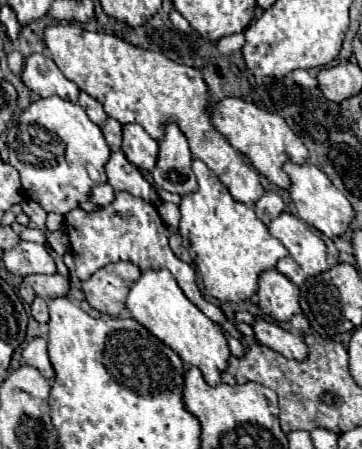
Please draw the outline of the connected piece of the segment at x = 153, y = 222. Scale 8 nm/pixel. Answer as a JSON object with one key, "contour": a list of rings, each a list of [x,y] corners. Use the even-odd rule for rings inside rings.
{"contour":[[[118,193],[116,199],[102,207],[100,211],[94,213],[84,213],[82,209],[74,209],[72,213],[66,215],[64,221],[64,229],[70,237],[70,245],[72,245],[72,255],[76,261],[76,275],[80,281],[86,281],[90,275],[94,275],[100,267],[106,267],[110,263],[118,263],[118,261],[130,261],[134,265],[138,265],[142,271],[144,269],[152,269],[152,271],[160,271],[160,269],[168,269],[174,279],[178,281],[180,289],[184,291],[184,295],[204,313],[208,315],[212,321],[220,323],[232,337],[242,339],[242,333],[226,319],[226,315],[222,313],[222,309],[218,309],[216,305],[208,303],[198,285],[196,285],[196,271],[192,265],[182,263],[170,249],[168,245],[168,229],[162,223],[158,211],[154,205],[130,195],[130,193]]]}

